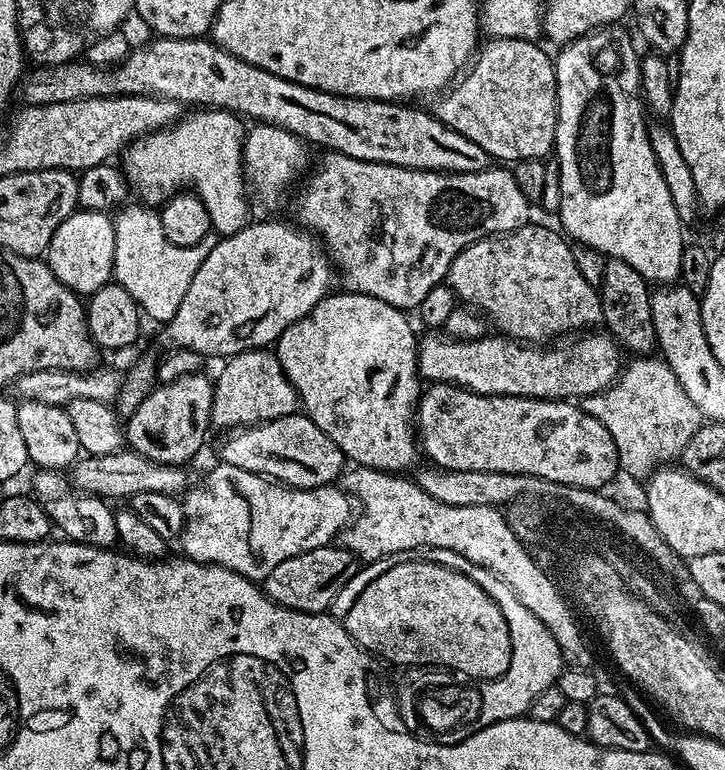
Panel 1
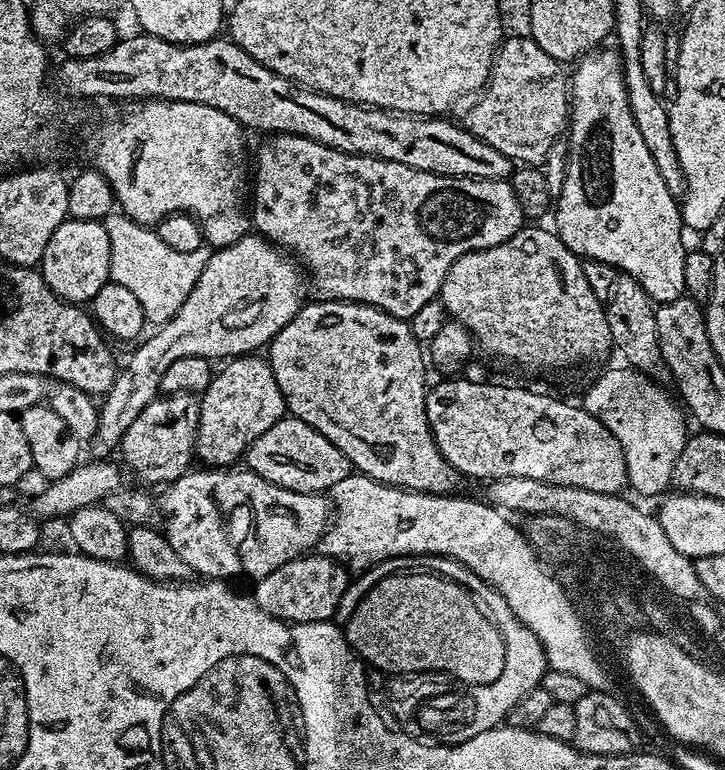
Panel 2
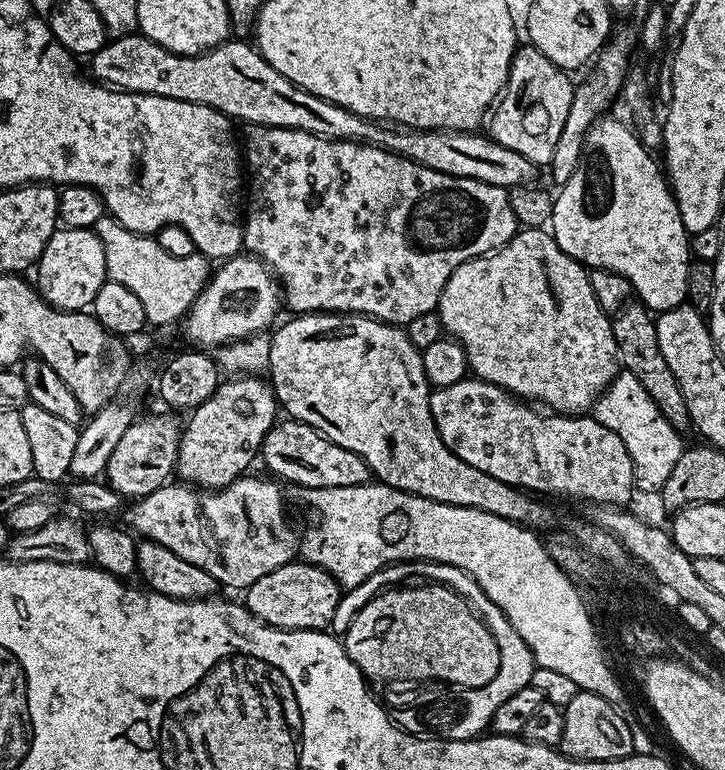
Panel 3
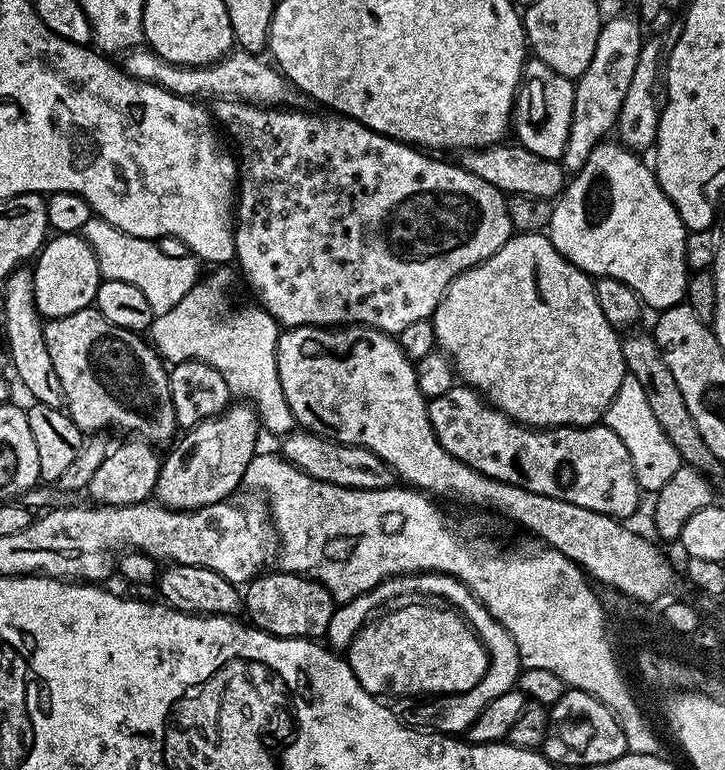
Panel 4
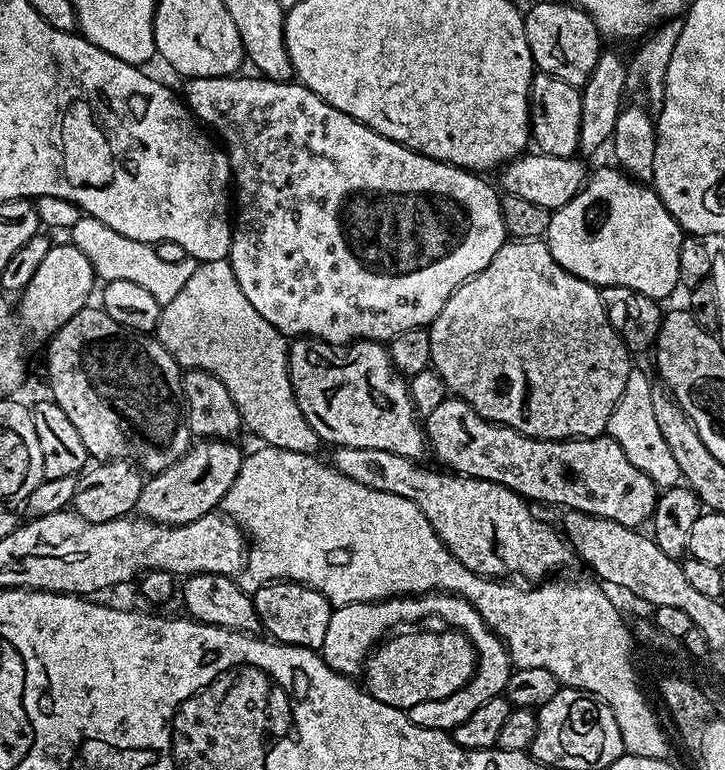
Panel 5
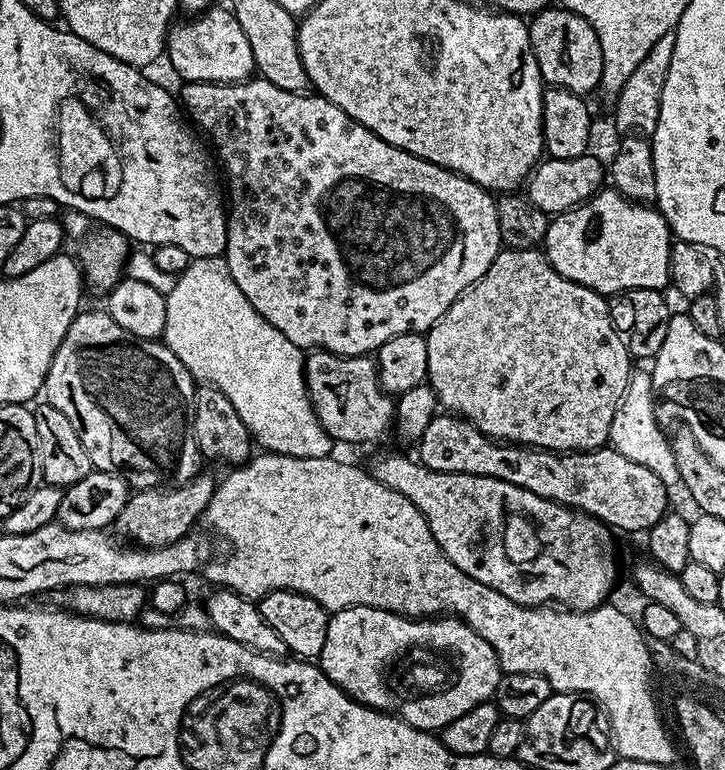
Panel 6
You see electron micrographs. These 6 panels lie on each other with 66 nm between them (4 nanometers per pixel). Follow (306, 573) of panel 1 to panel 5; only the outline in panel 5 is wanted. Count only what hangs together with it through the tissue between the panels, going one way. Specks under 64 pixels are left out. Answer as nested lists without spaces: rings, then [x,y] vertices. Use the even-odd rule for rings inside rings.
[[[276,580],[273,584],[263,584],[257,592],[251,593],[251,598],[261,629],[276,643],[320,649],[334,609],[326,597],[318,594],[318,590],[308,584],[299,584],[297,580]]]

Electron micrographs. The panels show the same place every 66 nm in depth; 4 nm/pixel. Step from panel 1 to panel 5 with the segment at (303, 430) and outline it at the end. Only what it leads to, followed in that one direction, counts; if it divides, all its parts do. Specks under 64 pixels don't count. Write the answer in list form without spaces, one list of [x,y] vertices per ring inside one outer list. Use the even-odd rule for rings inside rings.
[[[336,448],[330,457],[333,468],[337,468],[346,478],[366,486],[370,490],[382,490],[390,494],[398,494],[418,506],[422,514],[426,514],[426,522],[434,526],[434,534],[474,574],[479,576],[503,577],[504,572],[513,572],[516,576],[529,576],[529,581],[536,582],[547,572],[560,568],[574,553],[567,540],[555,527],[552,528],[544,520],[539,520],[532,513],[533,505],[501,484],[489,480],[479,480],[473,476],[453,474],[448,470],[435,472],[432,468],[419,468],[421,465],[400,454],[390,454],[390,450],[366,450],[365,448]]]

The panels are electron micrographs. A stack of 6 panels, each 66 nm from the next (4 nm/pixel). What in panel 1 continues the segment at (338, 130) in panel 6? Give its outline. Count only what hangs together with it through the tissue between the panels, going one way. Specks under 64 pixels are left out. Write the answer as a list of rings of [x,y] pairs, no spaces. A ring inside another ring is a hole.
[[[329,151],[325,156],[328,157],[317,166],[316,173],[303,181],[300,205],[296,208],[299,227],[315,233],[339,279],[344,279],[347,291],[382,298],[382,302],[390,302],[390,306],[401,310],[419,309],[422,298],[447,277],[450,262],[463,248],[488,236],[516,232],[530,220],[530,202],[504,166],[490,166],[481,172],[423,172],[366,162],[341,152]]]

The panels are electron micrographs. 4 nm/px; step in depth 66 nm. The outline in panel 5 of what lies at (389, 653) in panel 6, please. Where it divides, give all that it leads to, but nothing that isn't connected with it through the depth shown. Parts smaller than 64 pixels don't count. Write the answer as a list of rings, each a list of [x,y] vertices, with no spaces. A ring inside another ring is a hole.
[[[421,594],[419,596],[401,596],[391,600],[378,600],[374,604],[347,604],[333,610],[330,614],[330,626],[326,629],[326,639],[318,650],[335,672],[343,676],[356,678],[361,675],[365,660],[374,646],[380,644],[393,631],[392,624],[400,624],[403,620],[424,620],[427,616],[436,615],[437,625],[445,629],[455,629],[463,632],[470,646],[476,652],[476,672],[464,688],[440,701],[422,702],[407,710],[408,717],[418,726],[434,730],[451,730],[457,728],[482,702],[490,702],[490,698],[503,693],[508,675],[514,670],[514,665],[508,658],[508,649],[504,643],[493,634],[482,622],[482,618],[470,602],[460,596],[447,594]]]

